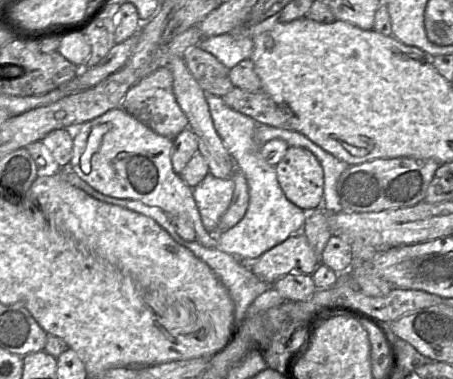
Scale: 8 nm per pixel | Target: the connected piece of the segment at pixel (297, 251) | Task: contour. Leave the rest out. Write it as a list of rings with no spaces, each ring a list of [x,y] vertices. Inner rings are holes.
[[[303,231],[292,234],[257,259],[241,260],[250,262],[253,273],[267,284],[289,273],[312,275],[320,264]]]

